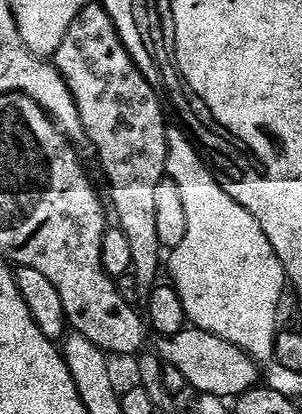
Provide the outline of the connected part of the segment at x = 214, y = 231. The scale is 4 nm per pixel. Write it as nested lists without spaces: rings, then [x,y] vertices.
[[[176,126],[168,130],[166,176],[176,183],[186,205],[186,238],[182,246],[171,249],[172,257],[166,260],[167,271],[172,271],[171,283],[182,298],[189,325],[226,338],[254,358],[272,358],[278,331],[276,315],[284,284],[286,288],[282,262],[254,214],[238,206],[218,186],[214,174],[196,153],[195,143],[179,130]]]

